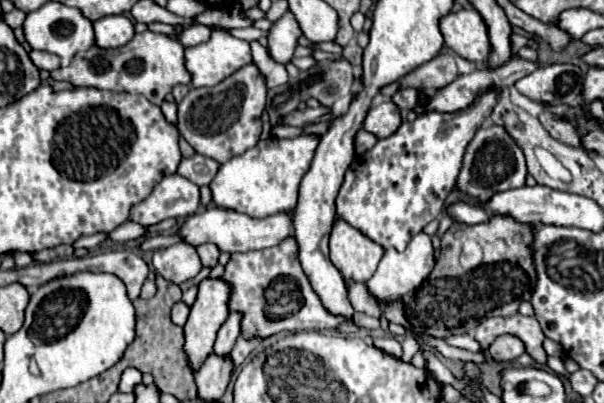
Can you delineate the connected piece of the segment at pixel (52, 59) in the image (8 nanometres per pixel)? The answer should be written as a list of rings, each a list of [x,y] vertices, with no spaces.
[[[30,52],[30,58],[34,60],[34,64],[40,68],[40,70],[48,70],[48,72],[52,72],[52,70],[56,70],[56,68],[60,68],[60,58],[58,56],[54,56],[54,54],[48,54],[48,52]]]

